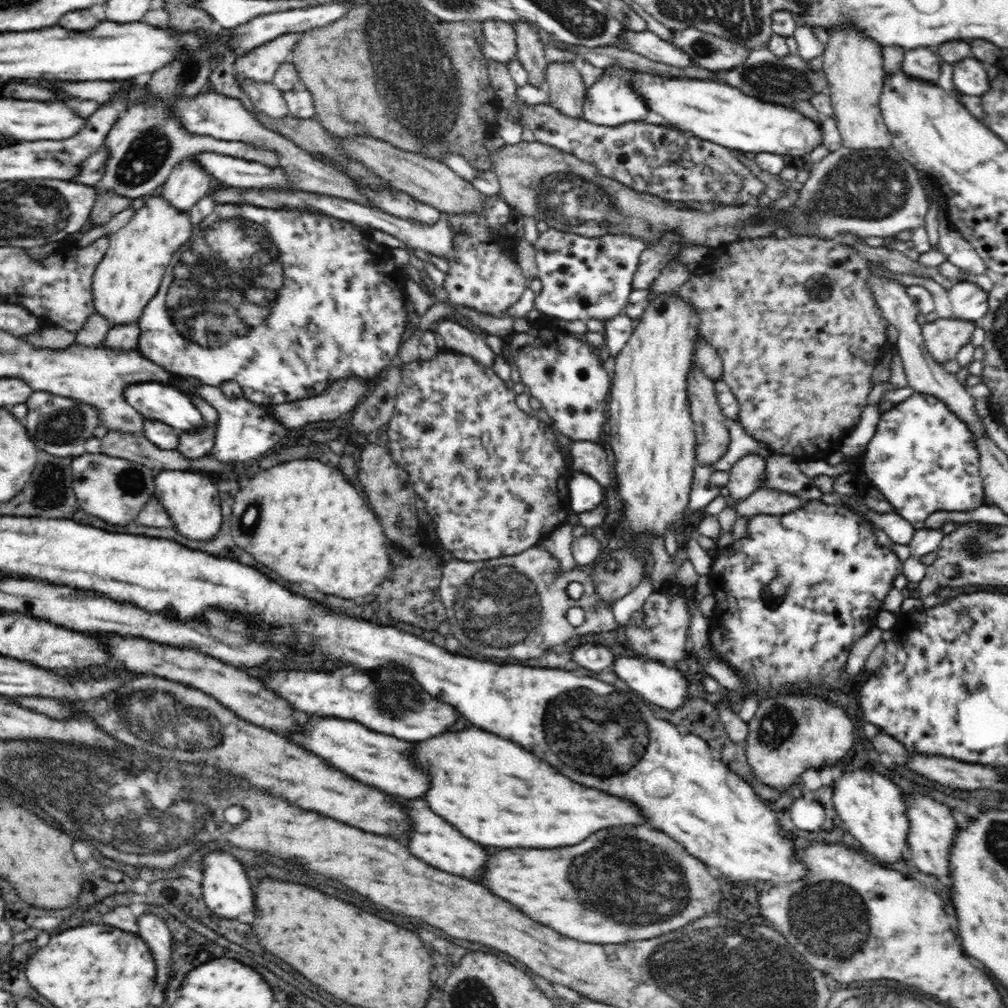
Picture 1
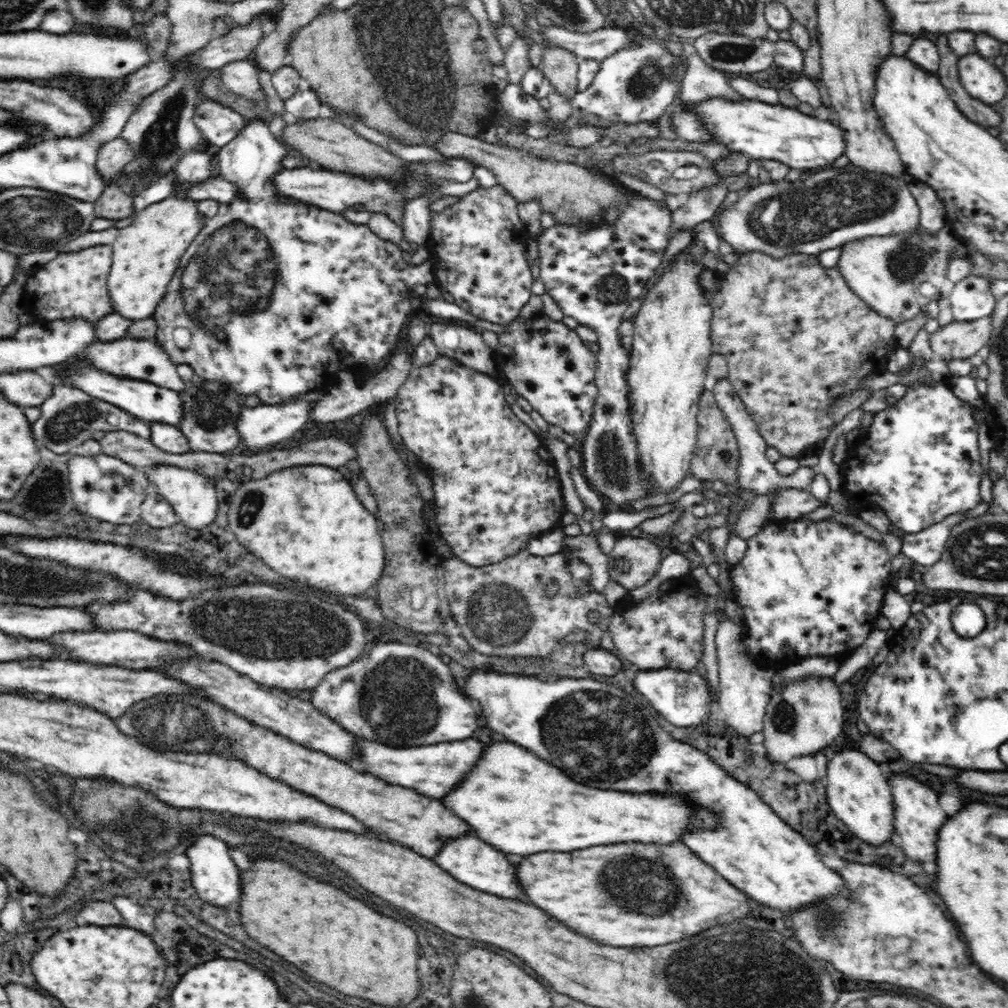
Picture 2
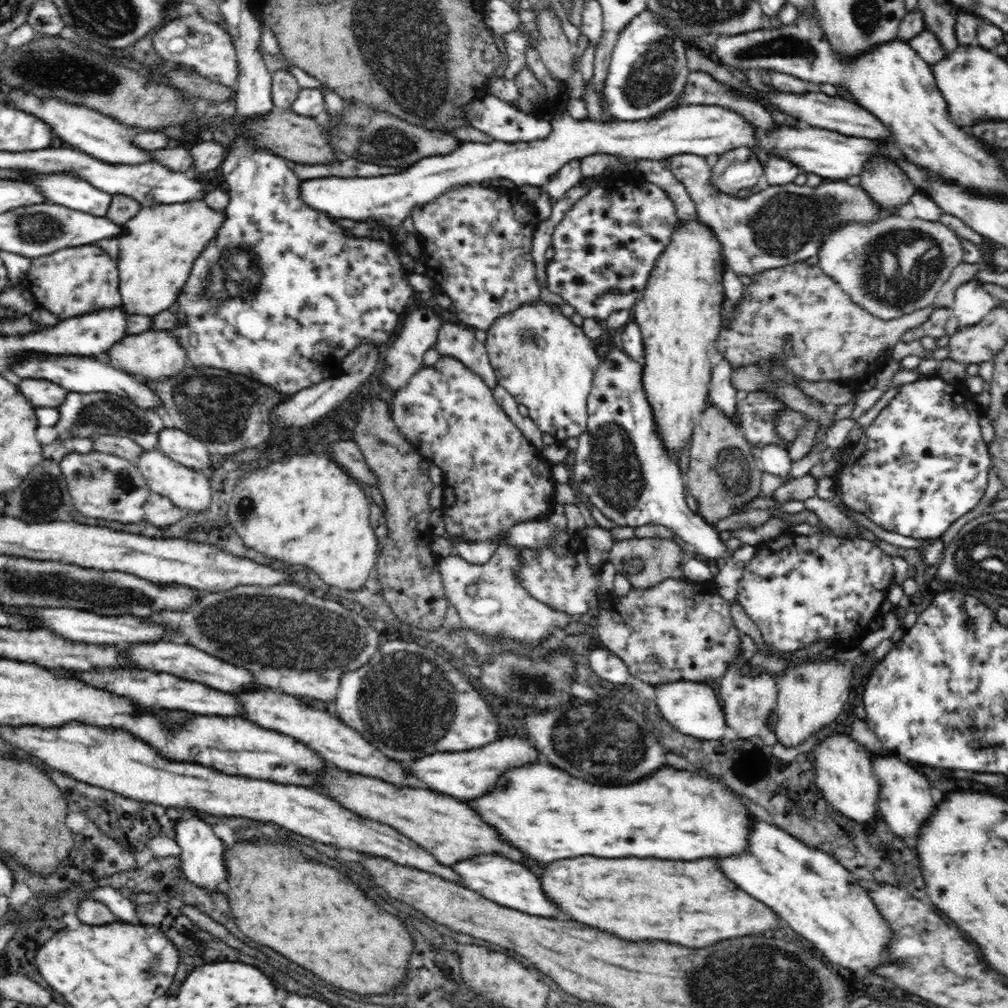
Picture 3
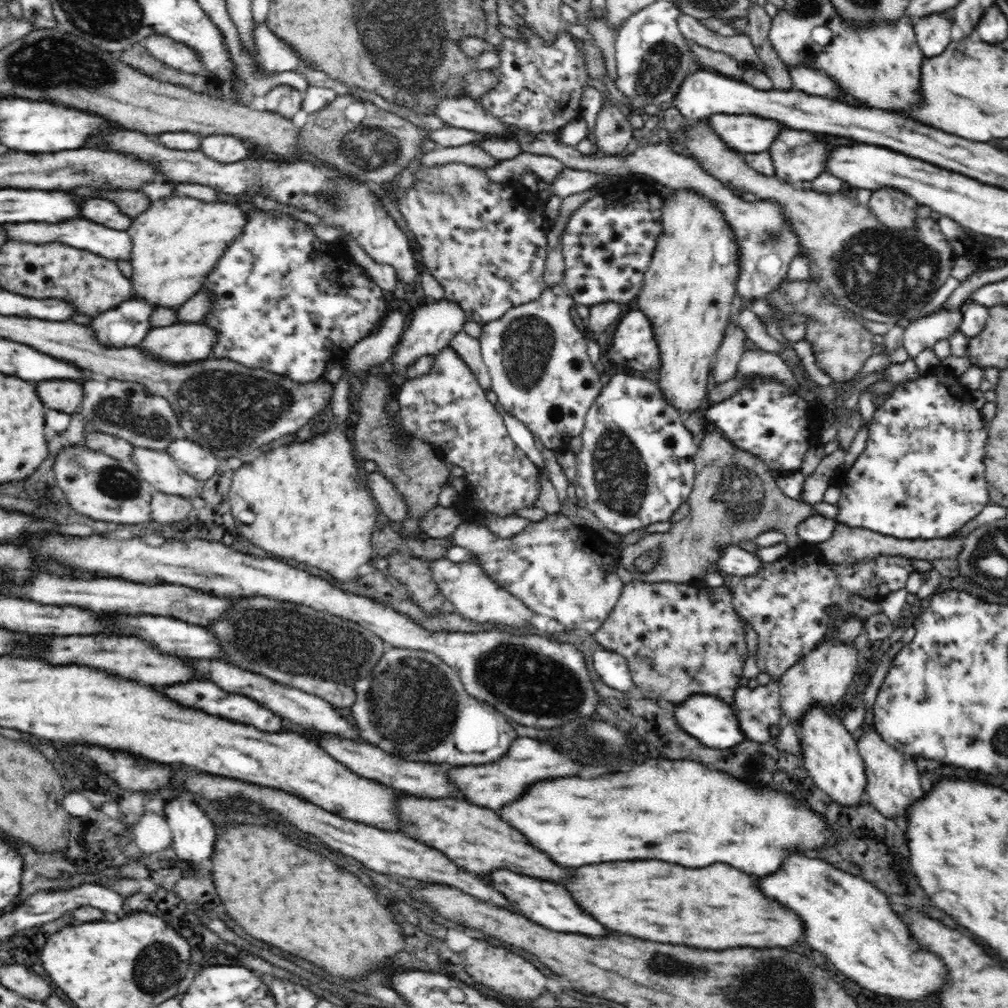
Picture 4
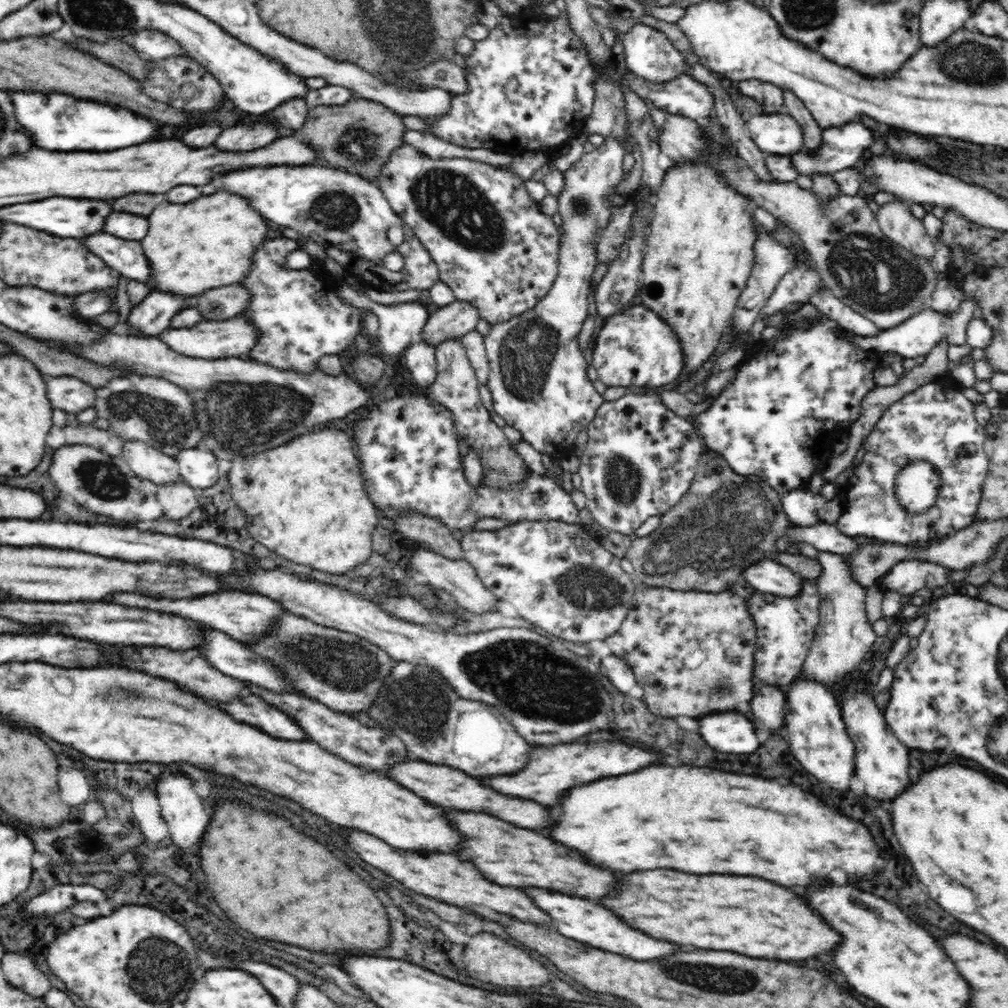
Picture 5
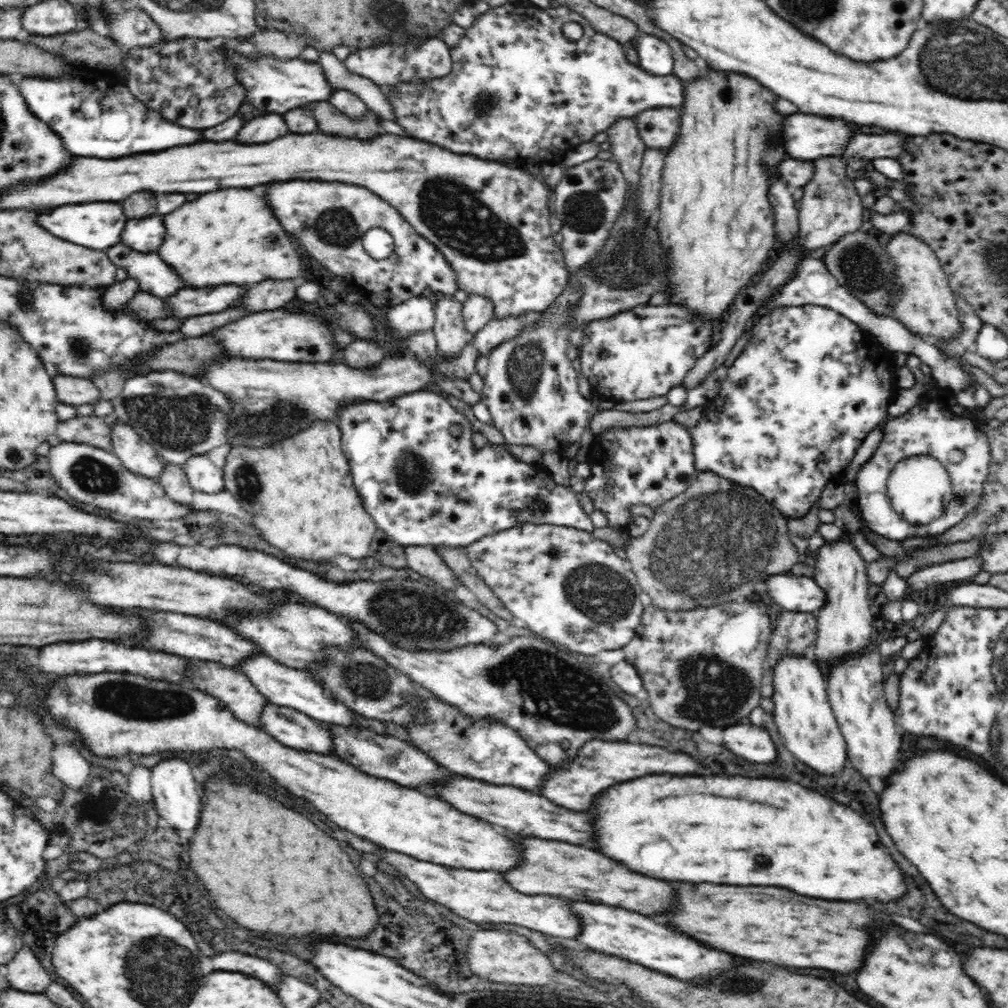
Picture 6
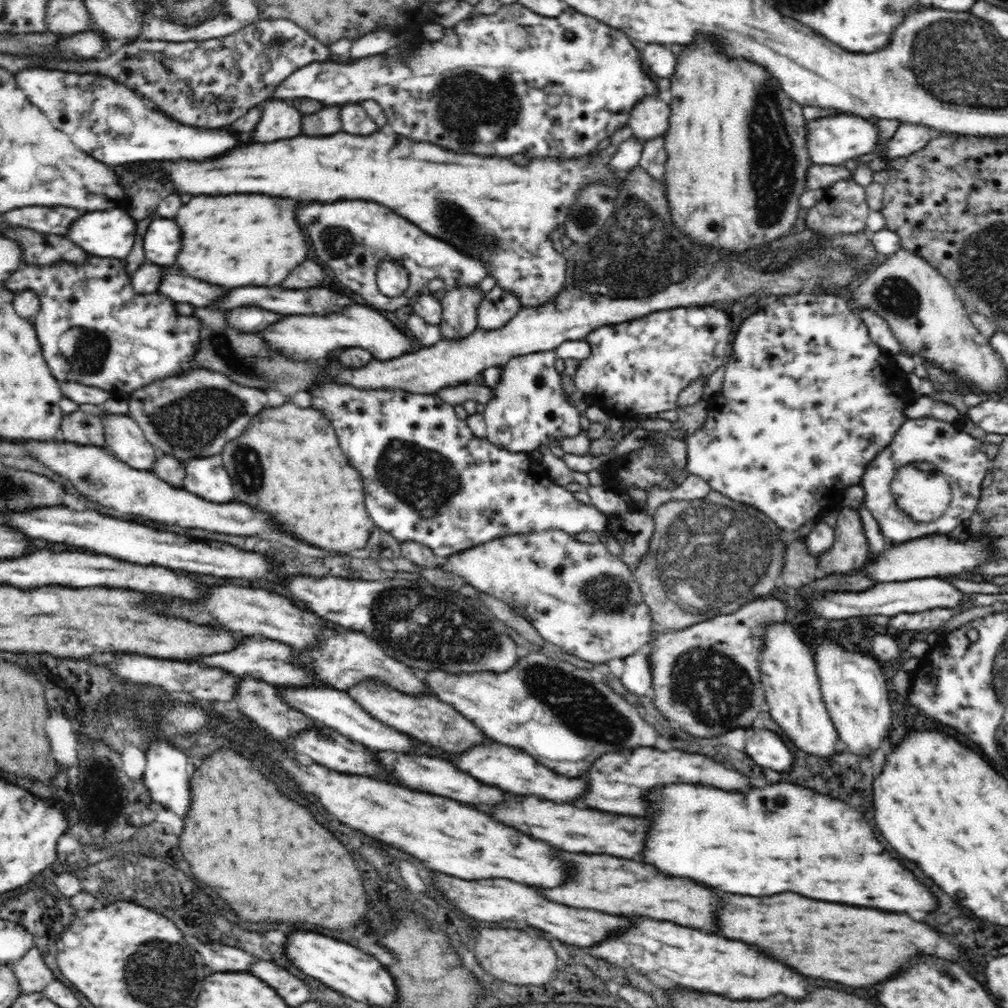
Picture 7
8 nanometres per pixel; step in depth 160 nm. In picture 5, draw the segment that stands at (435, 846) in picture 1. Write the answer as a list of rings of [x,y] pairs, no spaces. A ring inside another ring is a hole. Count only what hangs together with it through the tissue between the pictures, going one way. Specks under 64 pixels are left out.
[[[526,888],[524,890],[530,898],[534,898],[534,902],[538,904],[538,908],[542,908],[544,912],[550,914],[552,922],[556,924],[558,932],[562,936],[568,936],[572,940],[608,950],[608,952],[618,952],[636,960],[660,960],[666,956],[672,956],[674,952],[680,952],[682,948],[676,944],[670,944],[666,940],[654,940],[652,936],[642,934],[640,930],[628,926],[622,918],[618,918],[612,910],[594,904],[590,900],[584,898],[574,898],[574,896],[564,896],[558,892],[550,892],[550,890],[542,890],[542,888]]]

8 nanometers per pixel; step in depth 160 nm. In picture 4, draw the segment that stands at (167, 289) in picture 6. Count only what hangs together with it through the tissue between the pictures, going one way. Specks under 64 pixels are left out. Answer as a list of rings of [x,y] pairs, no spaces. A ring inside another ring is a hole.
[[[62,220],[56,224],[49,222],[16,222],[14,224],[2,224],[6,232],[6,240],[14,239],[22,243],[62,243],[80,250],[92,252],[107,258],[108,260],[129,260],[132,252],[132,240],[128,232],[106,228],[90,220]]]

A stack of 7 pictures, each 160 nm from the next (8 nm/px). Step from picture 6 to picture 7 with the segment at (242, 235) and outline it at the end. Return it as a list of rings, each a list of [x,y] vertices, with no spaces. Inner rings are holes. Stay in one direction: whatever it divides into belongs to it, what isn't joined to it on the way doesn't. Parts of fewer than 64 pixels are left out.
[[[230,194],[230,196],[194,196],[178,210],[176,222],[184,232],[184,248],[178,254],[180,268],[198,280],[224,288],[238,286],[278,286],[282,280],[308,258],[306,234],[294,216],[296,204],[288,198],[272,198],[264,194]]]

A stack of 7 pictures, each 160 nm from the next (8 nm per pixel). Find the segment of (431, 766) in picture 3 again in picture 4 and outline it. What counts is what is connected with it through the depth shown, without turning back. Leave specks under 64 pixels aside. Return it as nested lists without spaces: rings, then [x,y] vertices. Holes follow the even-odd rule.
[[[518,738],[514,744],[510,744],[510,750],[502,760],[486,766],[454,768],[450,772],[450,778],[466,794],[470,802],[492,810],[500,810],[502,806],[518,800],[518,796],[522,796],[522,792],[526,792],[530,784],[540,780],[550,780],[550,778],[578,776],[580,770],[582,770],[582,764],[574,762],[570,756],[564,756],[564,752],[558,752],[548,744],[540,744],[532,738]]]

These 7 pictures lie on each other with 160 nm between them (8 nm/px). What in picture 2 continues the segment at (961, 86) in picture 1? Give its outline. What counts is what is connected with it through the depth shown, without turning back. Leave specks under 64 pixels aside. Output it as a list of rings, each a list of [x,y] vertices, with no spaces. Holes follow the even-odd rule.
[[[965,54],[958,62],[959,79],[966,92],[990,106],[1006,96],[1006,77],[980,54]]]

